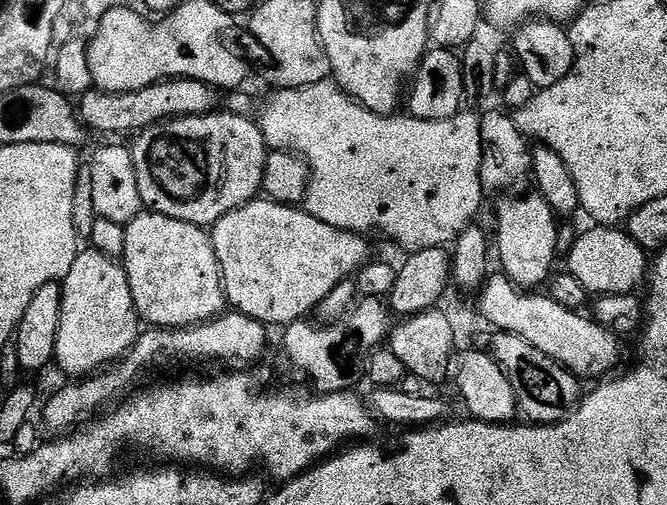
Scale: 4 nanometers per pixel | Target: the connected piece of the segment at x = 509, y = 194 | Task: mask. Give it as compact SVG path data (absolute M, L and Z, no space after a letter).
M508 190L499 197L496 204L496 236L494 232L494 252L498 257L498 264L502 267L503 275L507 276L517 288L521 290L539 289L539 284L553 275L552 263L556 260L556 223L558 217L552 211L552 207L546 202L546 198L539 190L532 192L516 192L520 190Z

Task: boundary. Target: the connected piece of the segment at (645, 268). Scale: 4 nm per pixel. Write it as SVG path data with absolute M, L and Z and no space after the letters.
M592 226L589 232L584 232L572 244L568 252L567 271L572 273L589 294L626 294L635 293L636 287L645 283L650 272L650 256L645 248L638 242L634 242L627 231L616 226Z

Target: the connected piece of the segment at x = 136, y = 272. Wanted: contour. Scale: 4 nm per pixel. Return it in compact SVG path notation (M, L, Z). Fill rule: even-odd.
M144 210L124 225L124 272L141 321L152 328L190 328L225 311L224 283L212 237L205 229L161 212Z

